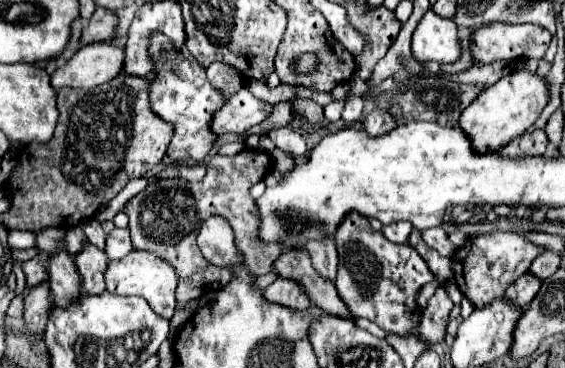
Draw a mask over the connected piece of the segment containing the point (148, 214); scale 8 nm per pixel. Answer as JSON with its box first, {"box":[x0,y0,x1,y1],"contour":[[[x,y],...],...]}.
{"box":[124,150,282,306],"contour":[[[242,150],[236,156],[214,156],[208,162],[208,174],[202,182],[182,182],[180,178],[158,180],[148,184],[140,194],[128,200],[124,206],[130,218],[130,236],[136,250],[154,252],[162,256],[178,274],[176,302],[184,306],[190,300],[202,298],[210,290],[218,290],[232,280],[232,268],[218,268],[204,260],[200,248],[196,246],[198,228],[210,216],[222,216],[230,222],[234,230],[234,242],[238,252],[244,256],[244,264],[254,272],[254,276],[268,274],[274,260],[282,254],[280,244],[262,244],[256,236],[258,230],[258,210],[250,196],[250,188],[264,180],[270,168],[270,156],[258,150]]]}

